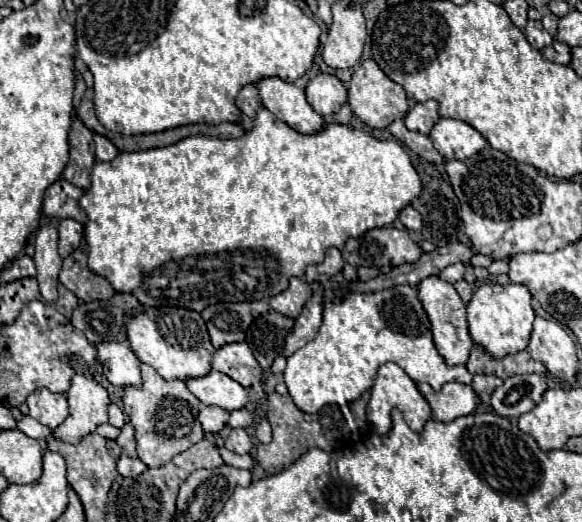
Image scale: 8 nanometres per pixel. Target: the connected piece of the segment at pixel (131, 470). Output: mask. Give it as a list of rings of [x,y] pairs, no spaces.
[[[121,455],[121,459],[117,461],[117,471],[123,477],[137,477],[147,469],[147,465],[141,459],[131,459],[127,455]]]

